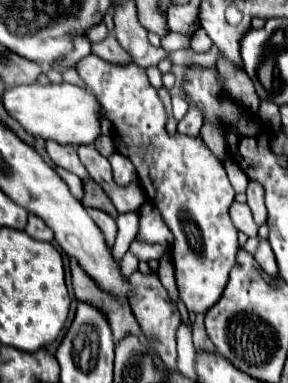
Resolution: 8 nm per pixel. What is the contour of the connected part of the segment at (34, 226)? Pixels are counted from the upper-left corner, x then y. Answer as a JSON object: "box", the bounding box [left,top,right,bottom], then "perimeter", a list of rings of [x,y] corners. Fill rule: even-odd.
{"box":[25,215,53,241],"perimeter":[[[29,215],[25,233],[31,235],[33,239],[37,239],[37,241],[53,241],[53,231],[37,215]]]}

